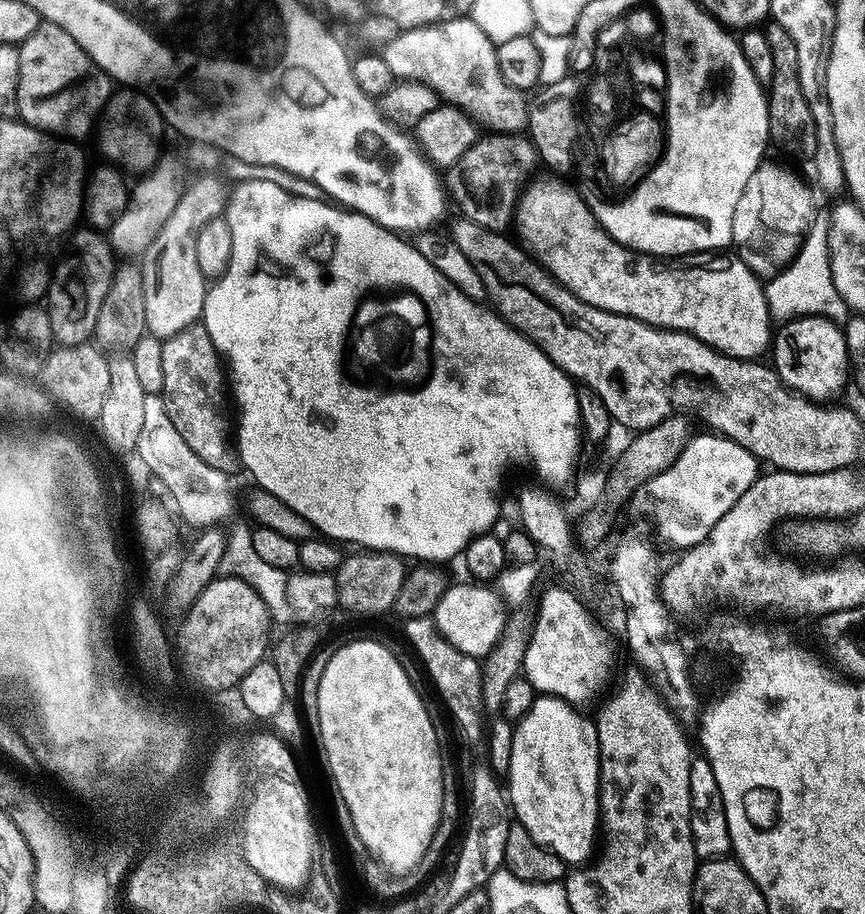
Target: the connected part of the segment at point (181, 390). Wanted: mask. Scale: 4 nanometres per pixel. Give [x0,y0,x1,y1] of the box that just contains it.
[161,322,241,474]

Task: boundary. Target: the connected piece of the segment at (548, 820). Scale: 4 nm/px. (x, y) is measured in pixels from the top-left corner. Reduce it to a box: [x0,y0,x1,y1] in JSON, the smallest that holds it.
[506,695,601,866]

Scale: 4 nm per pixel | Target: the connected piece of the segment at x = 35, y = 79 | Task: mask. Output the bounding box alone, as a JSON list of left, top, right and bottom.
[18,22,113,138]

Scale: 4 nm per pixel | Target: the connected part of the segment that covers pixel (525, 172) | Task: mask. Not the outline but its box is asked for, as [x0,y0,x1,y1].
[446,132,538,232]

